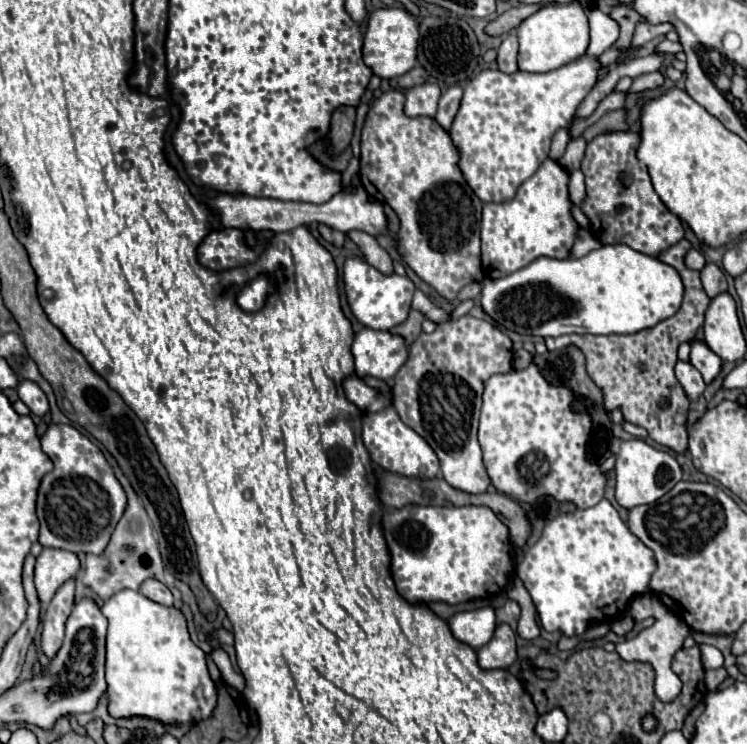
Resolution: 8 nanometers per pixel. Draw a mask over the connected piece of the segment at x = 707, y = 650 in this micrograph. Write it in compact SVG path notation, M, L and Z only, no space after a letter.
M699 645L699 649L701 649L701 659L703 659L703 667L705 669L719 669L719 667L723 667L723 653L717 649L717 647L713 647L713 645Z

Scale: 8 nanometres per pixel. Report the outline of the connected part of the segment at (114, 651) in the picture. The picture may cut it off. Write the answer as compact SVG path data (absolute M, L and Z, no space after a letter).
M123 589L113 595L101 607L103 615L109 621L107 627L107 697L109 713L113 717L131 717L143 715L159 719L163 723L187 723L207 719L217 703L217 691L209 677L205 653L191 641L187 631L187 621L183 613L175 607L165 607L153 603L145 595L133 589Z

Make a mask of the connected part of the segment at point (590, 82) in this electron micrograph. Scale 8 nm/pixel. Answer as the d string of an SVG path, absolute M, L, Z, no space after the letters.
M583 55L547 73L507 75L485 69L469 81L449 135L461 151L459 167L481 201L501 203L515 197L519 185L549 157L553 133L573 119L579 103L595 87L599 71L599 59Z

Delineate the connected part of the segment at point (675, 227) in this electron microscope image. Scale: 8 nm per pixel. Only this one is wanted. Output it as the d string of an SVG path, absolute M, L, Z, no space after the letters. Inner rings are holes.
M609 133L597 135L585 151L581 171L585 175L587 195L581 211L589 219L591 233L601 245L625 243L641 253L657 257L667 247L683 239L681 219L671 213L651 185L647 165L637 159L639 135L637 133Z

